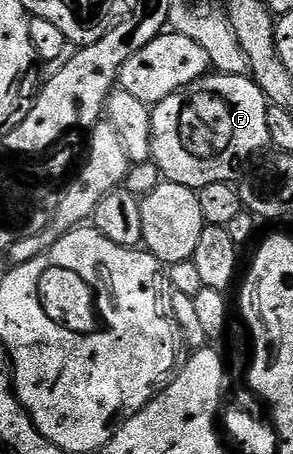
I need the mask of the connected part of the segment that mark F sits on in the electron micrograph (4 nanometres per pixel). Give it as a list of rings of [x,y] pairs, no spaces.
[[[218,73],[204,75],[196,83],[174,91],[160,103],[154,104],[151,113],[151,128],[153,129],[151,158],[154,166],[159,166],[159,171],[163,174],[160,176],[166,182],[185,185],[192,189],[213,185],[213,181],[232,182],[240,174],[244,164],[248,162],[246,159],[250,155],[258,156],[264,150],[262,147],[268,146],[268,106],[269,100],[263,94],[263,90],[256,85],[254,79],[247,75],[220,75]]]

